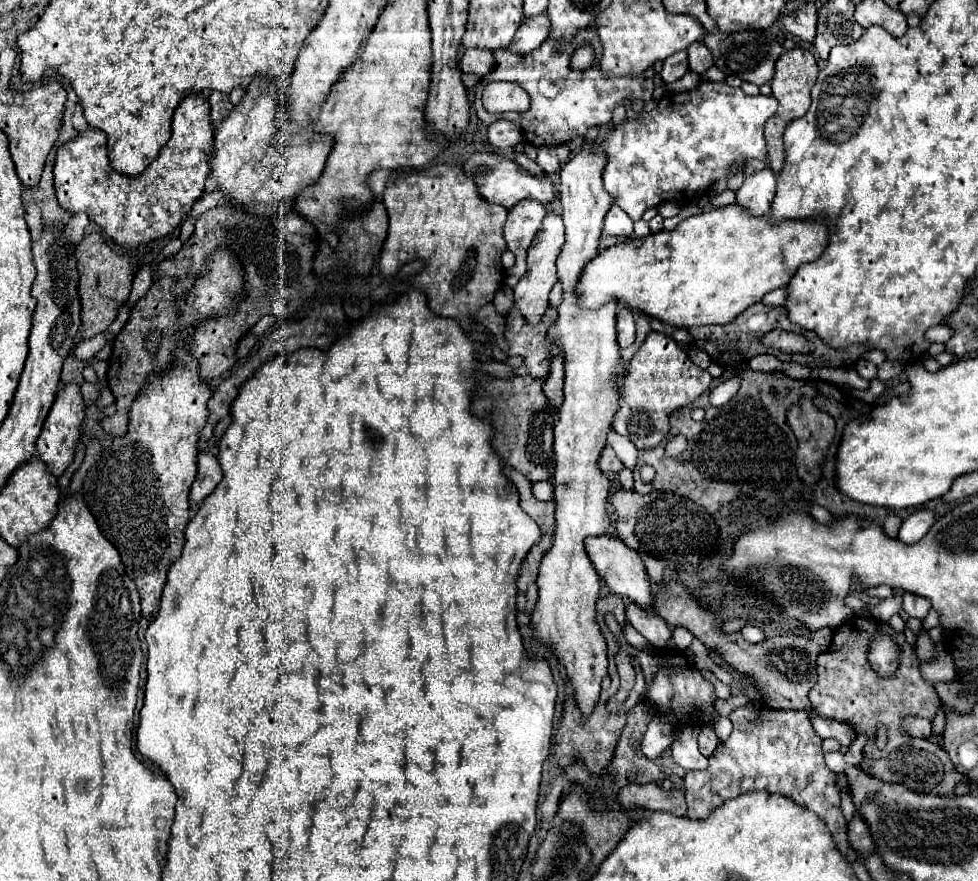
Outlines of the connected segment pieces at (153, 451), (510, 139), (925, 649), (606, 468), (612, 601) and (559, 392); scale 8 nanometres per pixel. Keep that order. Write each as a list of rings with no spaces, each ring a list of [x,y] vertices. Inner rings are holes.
[[[183,346],[175,352],[175,356],[177,366],[165,372],[163,378],[149,380],[147,388],[133,402],[127,434],[111,442],[111,446],[91,466],[83,482],[85,504],[97,518],[103,536],[119,550],[127,576],[133,576],[143,616],[157,614],[161,592],[167,582],[167,570],[181,558],[179,550],[183,550],[185,528],[189,522],[189,488],[197,474],[197,440],[207,418],[207,400],[211,398],[209,386],[197,376],[197,362],[185,352]]]
[[[495,120],[489,126],[489,142],[499,148],[513,148],[515,144],[523,142],[521,128],[511,120]]]
[[[921,630],[919,638],[917,638],[917,646],[915,646],[917,656],[919,656],[921,660],[929,660],[929,658],[933,656],[933,648],[935,648],[935,644],[933,644],[933,642],[931,642],[931,638],[927,636],[927,632],[925,632],[925,630]]]
[[[605,448],[601,460],[599,460],[599,468],[607,474],[607,472],[619,472],[623,468],[623,462],[617,458],[617,454],[613,452],[613,448]]]
[[[609,594],[609,596],[603,596],[597,600],[597,616],[595,616],[595,622],[599,624],[599,628],[603,628],[603,616],[605,612],[613,612],[615,620],[619,622],[621,630],[625,630],[625,602],[621,596],[615,596],[615,594]]]
[[[559,350],[559,354],[551,360],[551,370],[549,376],[543,382],[543,392],[545,396],[551,400],[553,406],[559,408],[559,404],[563,402],[563,376],[565,376],[565,368],[563,368],[563,352]]]

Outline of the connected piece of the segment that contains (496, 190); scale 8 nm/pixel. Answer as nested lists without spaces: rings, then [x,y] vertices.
[[[477,152],[465,162],[463,168],[465,168],[465,172],[469,172],[475,178],[479,194],[485,196],[485,200],[501,204],[505,208],[513,208],[523,198],[533,198],[533,200],[539,200],[543,204],[547,204],[555,198],[553,184],[551,184],[547,174],[533,174],[531,176],[527,170],[517,166],[513,160],[505,160],[499,154],[481,154],[481,152]]]

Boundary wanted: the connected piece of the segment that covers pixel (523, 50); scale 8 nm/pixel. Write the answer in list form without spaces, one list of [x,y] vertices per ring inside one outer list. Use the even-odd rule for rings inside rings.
[[[547,12],[525,18],[521,28],[517,30],[513,42],[507,46],[507,50],[517,52],[517,54],[527,54],[527,52],[539,48],[541,42],[549,38],[549,16],[545,16],[545,14]]]

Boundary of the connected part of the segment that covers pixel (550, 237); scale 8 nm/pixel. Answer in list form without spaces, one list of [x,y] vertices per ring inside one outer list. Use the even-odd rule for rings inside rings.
[[[549,212],[543,218],[543,224],[539,228],[539,232],[535,234],[529,250],[527,250],[527,272],[521,278],[521,282],[513,288],[515,292],[515,306],[521,310],[521,314],[527,318],[527,322],[537,324],[549,304],[549,292],[553,288],[553,284],[557,282],[557,274],[555,274],[555,258],[559,256],[561,248],[565,244],[565,226],[563,226],[563,216]]]

